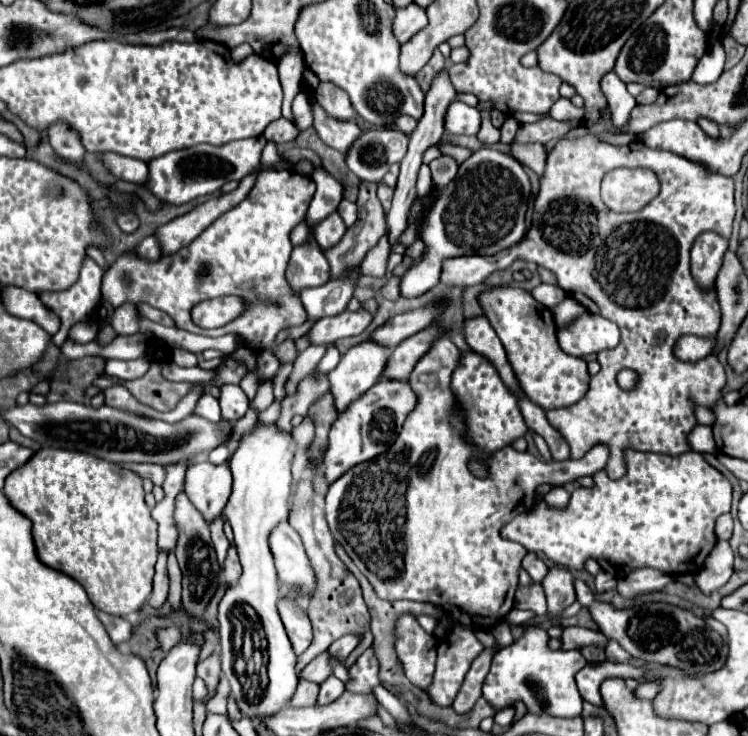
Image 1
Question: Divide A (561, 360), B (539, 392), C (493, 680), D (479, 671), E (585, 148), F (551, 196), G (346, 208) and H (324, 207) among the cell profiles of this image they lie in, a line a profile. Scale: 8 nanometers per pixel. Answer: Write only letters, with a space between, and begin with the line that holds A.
A B
C
D
E F
G
H

